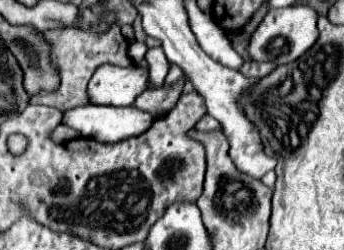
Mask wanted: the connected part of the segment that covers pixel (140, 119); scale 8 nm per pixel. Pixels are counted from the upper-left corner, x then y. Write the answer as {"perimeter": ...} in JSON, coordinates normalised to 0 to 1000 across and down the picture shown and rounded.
{"perimeter":[[[259,416],[183,456],[183,496],[218,512],[247,552],[270,552],[288,568],[352,568],[404,544],[427,512],[439,512],[445,480],[451,472],[433,448],[410,448],[392,424],[334,432]]]}

